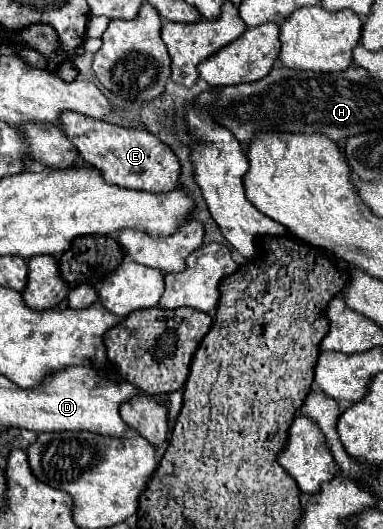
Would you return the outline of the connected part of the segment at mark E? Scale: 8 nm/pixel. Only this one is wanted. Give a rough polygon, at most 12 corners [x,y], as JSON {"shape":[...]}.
{"shape":[[65,111],[59,129],[105,181],[167,193],[181,165],[149,131]]}

